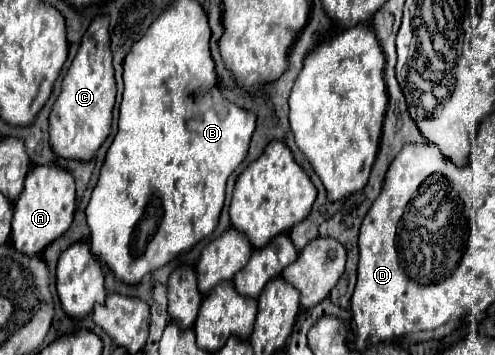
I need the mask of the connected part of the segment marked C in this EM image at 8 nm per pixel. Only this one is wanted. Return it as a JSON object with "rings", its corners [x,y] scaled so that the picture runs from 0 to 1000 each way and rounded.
{"rings":[[[198,45],[166,101],[162,141],[129,214],[125,259],[101,315],[101,417],[125,445],[182,456],[222,377],[234,231],[218,101],[218,45]]]}

